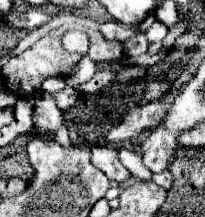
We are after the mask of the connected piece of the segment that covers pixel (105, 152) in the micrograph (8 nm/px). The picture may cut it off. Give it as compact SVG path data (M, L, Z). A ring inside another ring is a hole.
M95 145L91 149L93 157L91 157L91 163L101 169L111 181L117 181L117 183L123 183L131 177L131 173L121 165L119 157L117 157L117 149L113 147L103 147L103 145Z

